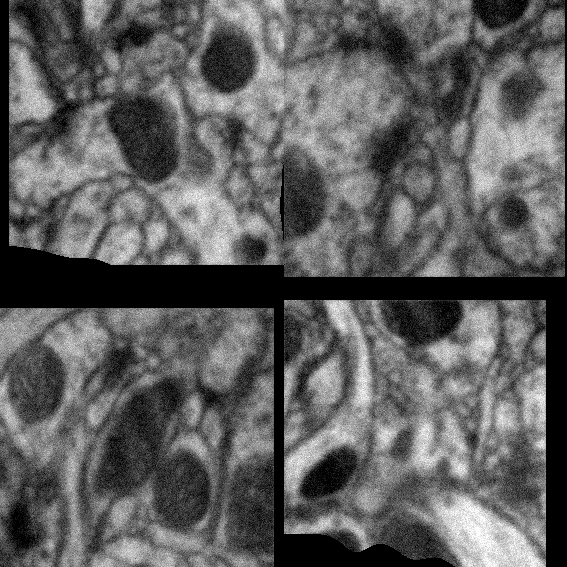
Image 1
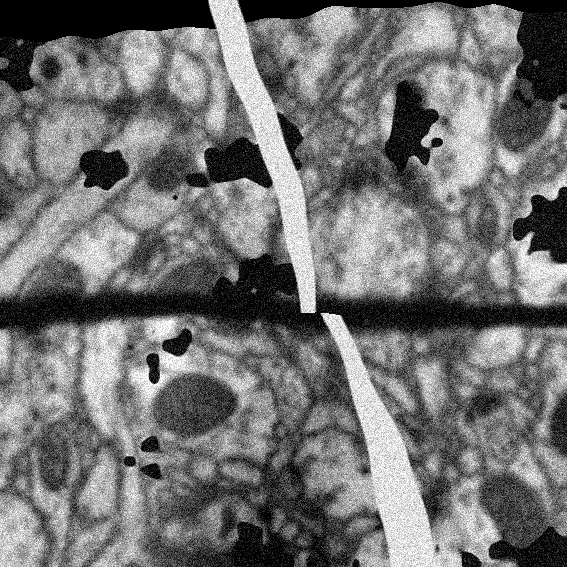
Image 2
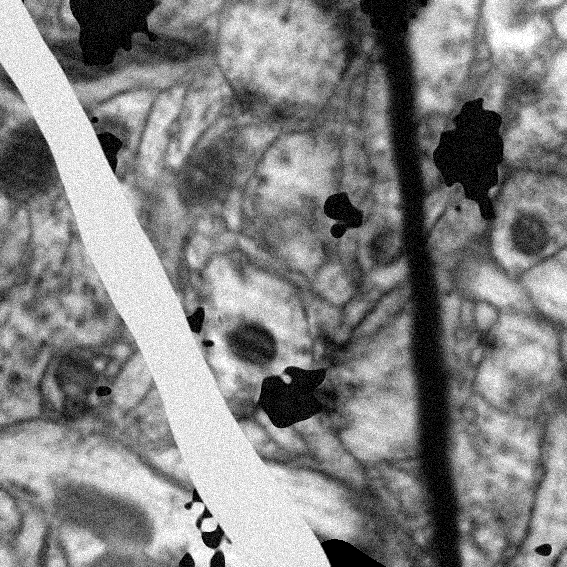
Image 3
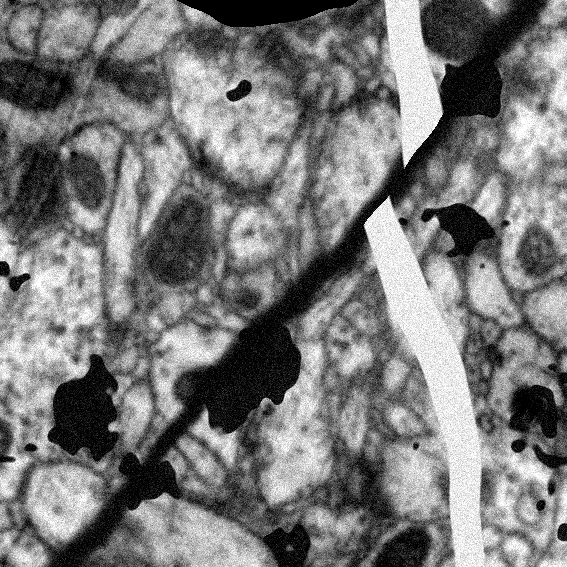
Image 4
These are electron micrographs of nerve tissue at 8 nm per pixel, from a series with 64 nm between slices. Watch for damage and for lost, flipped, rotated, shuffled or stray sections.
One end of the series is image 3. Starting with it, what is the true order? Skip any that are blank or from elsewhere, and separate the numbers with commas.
3, 4, 2, 1

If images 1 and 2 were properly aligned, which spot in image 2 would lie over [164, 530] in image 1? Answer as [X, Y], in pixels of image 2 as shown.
[219, 337]

